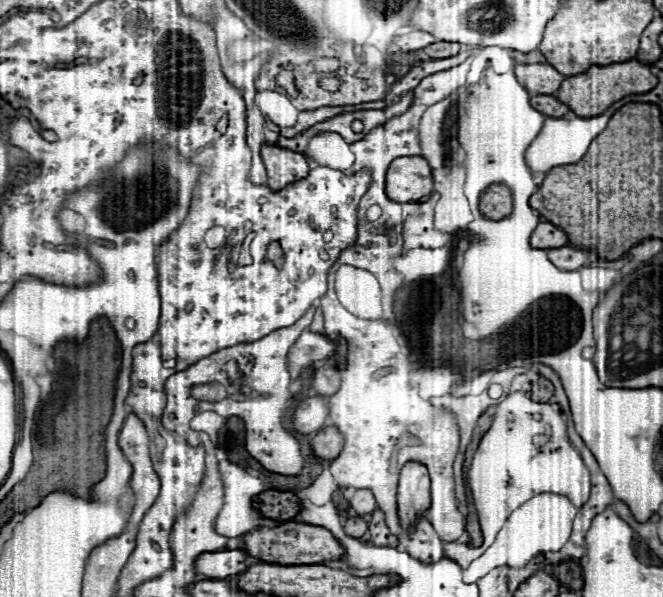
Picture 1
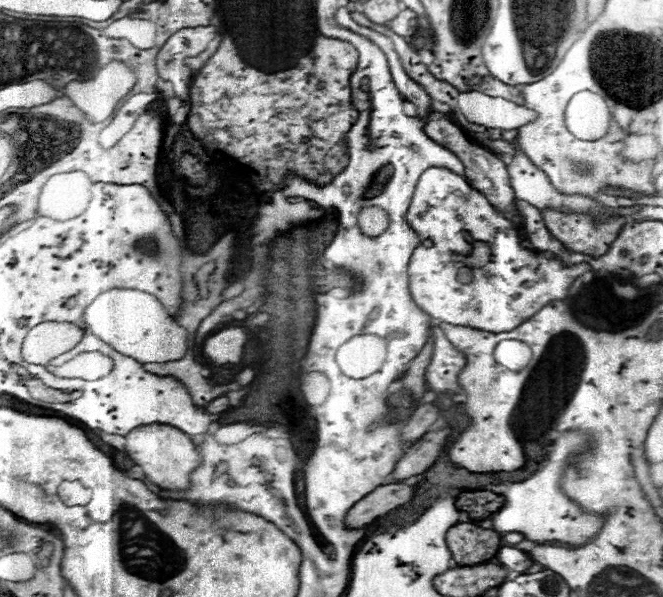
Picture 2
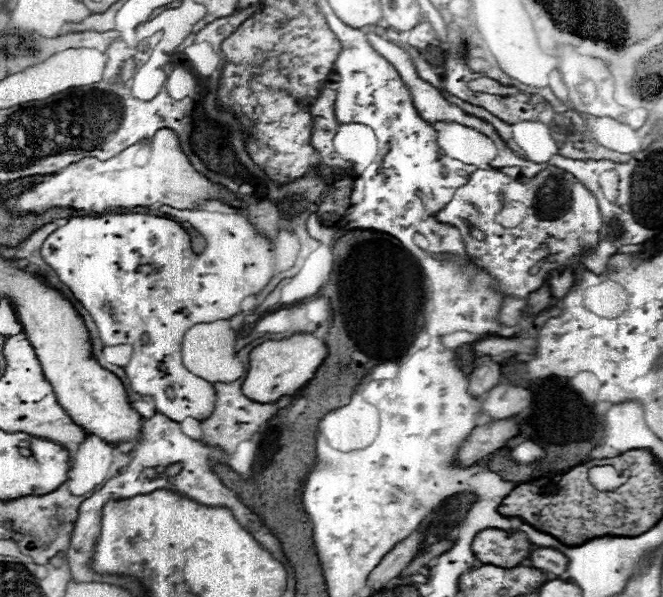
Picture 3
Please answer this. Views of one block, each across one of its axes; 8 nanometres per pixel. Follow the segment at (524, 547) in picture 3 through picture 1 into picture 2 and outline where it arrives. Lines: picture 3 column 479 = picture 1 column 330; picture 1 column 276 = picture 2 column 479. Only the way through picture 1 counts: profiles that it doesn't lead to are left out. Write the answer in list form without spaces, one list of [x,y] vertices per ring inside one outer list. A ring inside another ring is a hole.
[[[456,524],[446,532],[446,544],[460,566],[474,566],[492,560],[502,546],[502,536],[478,524]]]

